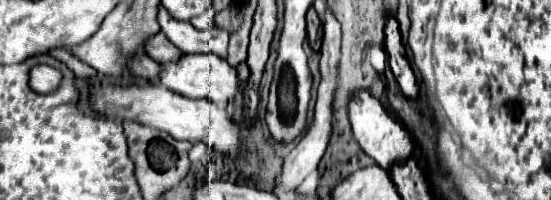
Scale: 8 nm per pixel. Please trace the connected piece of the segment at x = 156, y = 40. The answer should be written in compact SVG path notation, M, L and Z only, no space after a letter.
M157 32L155 36L151 36L147 42L145 42L145 52L147 56L151 56L153 60L157 62L165 62L165 60L177 60L181 56L181 52L165 38L163 32Z

